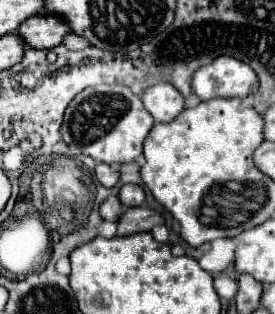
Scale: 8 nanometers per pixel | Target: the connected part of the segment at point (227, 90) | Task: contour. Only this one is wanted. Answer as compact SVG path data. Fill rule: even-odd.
M229 55L213 59L193 75L193 93L201 101L215 97L247 97L255 93L259 79L255 71Z

